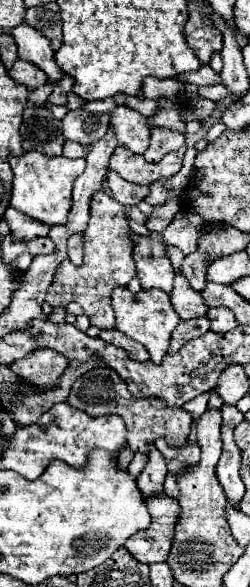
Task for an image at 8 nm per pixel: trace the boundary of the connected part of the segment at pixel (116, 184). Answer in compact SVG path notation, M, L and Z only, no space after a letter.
M111 169L107 171L107 187L111 189L113 199L123 203L123 205L135 205L149 193L149 187L129 183L129 181L121 179L121 175L111 171Z

